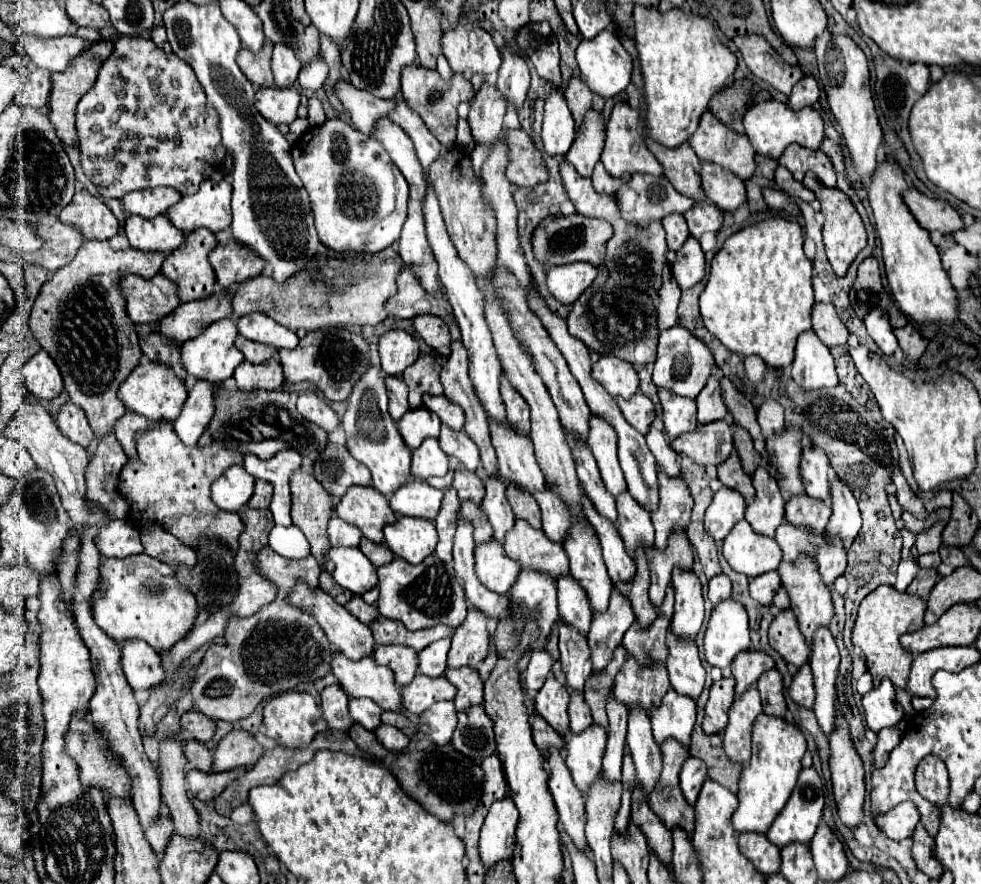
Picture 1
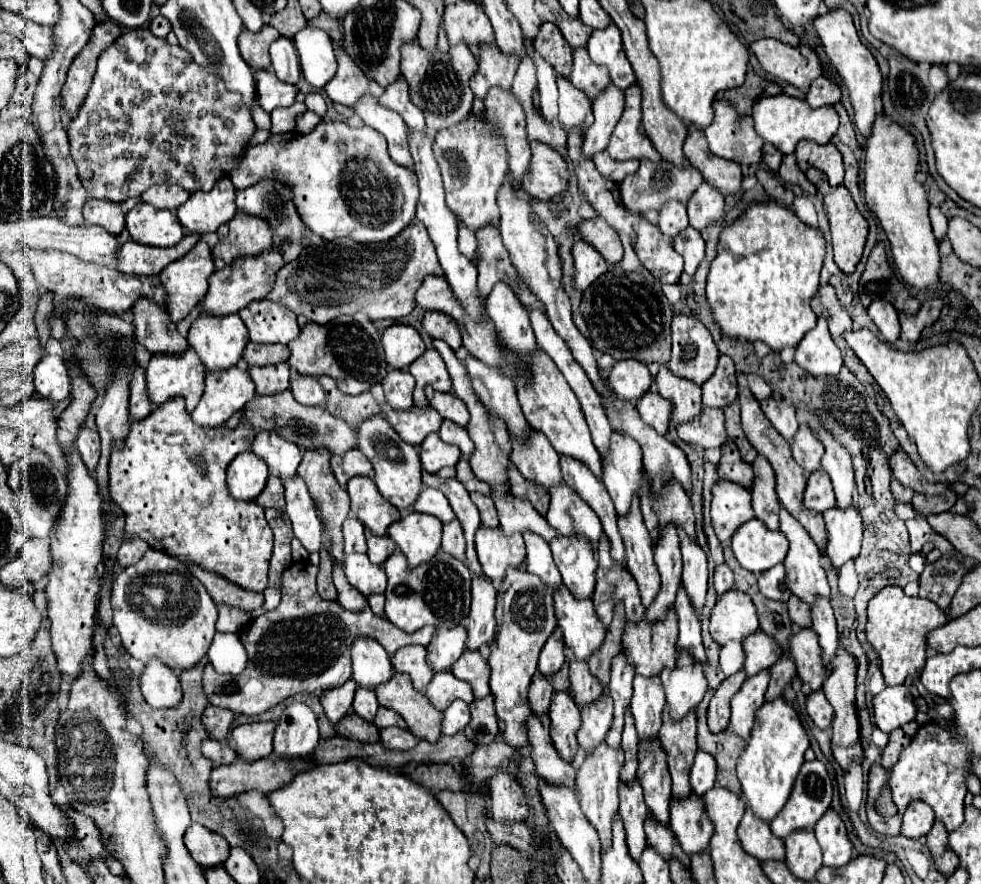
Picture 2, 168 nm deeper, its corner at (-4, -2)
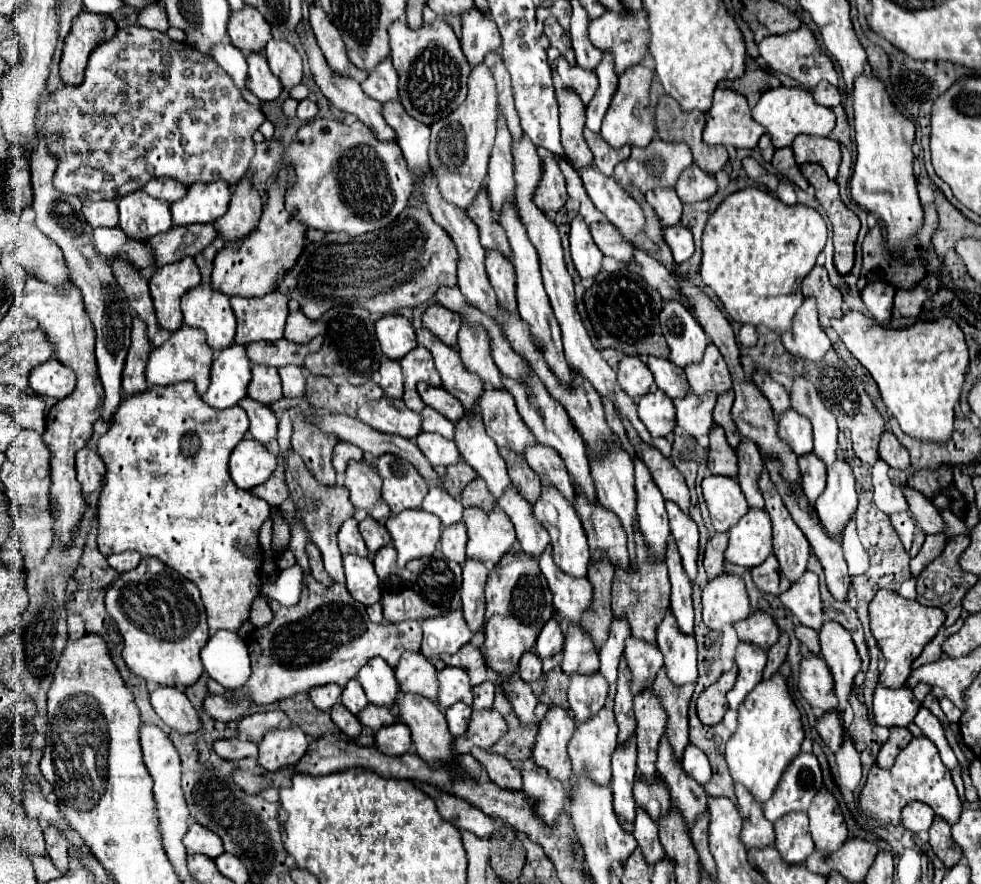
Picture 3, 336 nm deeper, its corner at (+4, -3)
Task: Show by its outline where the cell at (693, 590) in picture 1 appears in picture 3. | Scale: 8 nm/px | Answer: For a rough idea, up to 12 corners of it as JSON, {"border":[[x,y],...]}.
{"border":[[666,502],[670,534],[684,570],[696,578],[698,526],[678,504]]}

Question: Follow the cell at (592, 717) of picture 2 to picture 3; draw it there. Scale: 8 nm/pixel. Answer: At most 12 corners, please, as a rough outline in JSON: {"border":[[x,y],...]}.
{"border":[[600,672],[570,676],[568,702],[578,724],[604,706]]}

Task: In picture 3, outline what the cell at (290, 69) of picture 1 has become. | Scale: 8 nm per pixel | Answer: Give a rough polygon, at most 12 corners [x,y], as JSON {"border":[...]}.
{"border":[[286,40],[264,48],[274,76],[290,91],[302,80],[302,56]]}

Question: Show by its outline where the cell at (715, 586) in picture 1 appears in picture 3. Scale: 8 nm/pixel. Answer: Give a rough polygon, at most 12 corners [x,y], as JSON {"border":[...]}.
{"border":[[714,534],[704,552],[708,578],[722,574],[728,534]]}

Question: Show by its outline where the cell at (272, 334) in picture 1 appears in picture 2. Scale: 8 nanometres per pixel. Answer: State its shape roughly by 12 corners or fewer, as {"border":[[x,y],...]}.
{"border":[[266,299],[238,313],[254,343],[288,345],[296,315]]}

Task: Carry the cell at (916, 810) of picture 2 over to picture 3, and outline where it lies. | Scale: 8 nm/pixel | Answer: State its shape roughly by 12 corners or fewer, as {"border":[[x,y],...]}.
{"border":[[924,802],[902,810],[902,824],[910,832],[926,832],[934,810]]}

